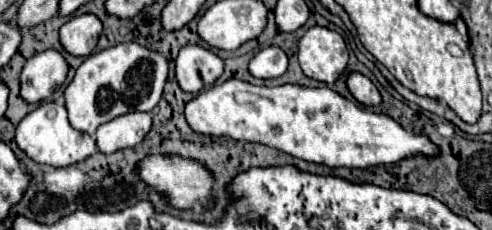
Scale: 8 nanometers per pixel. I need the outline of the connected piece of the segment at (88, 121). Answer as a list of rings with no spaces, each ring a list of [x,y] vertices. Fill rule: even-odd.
[[[121,43],[89,55],[63,91],[71,127],[93,135],[99,125],[119,115],[131,111],[151,111],[161,99],[167,73],[167,59],[157,51],[141,47],[139,43]]]

